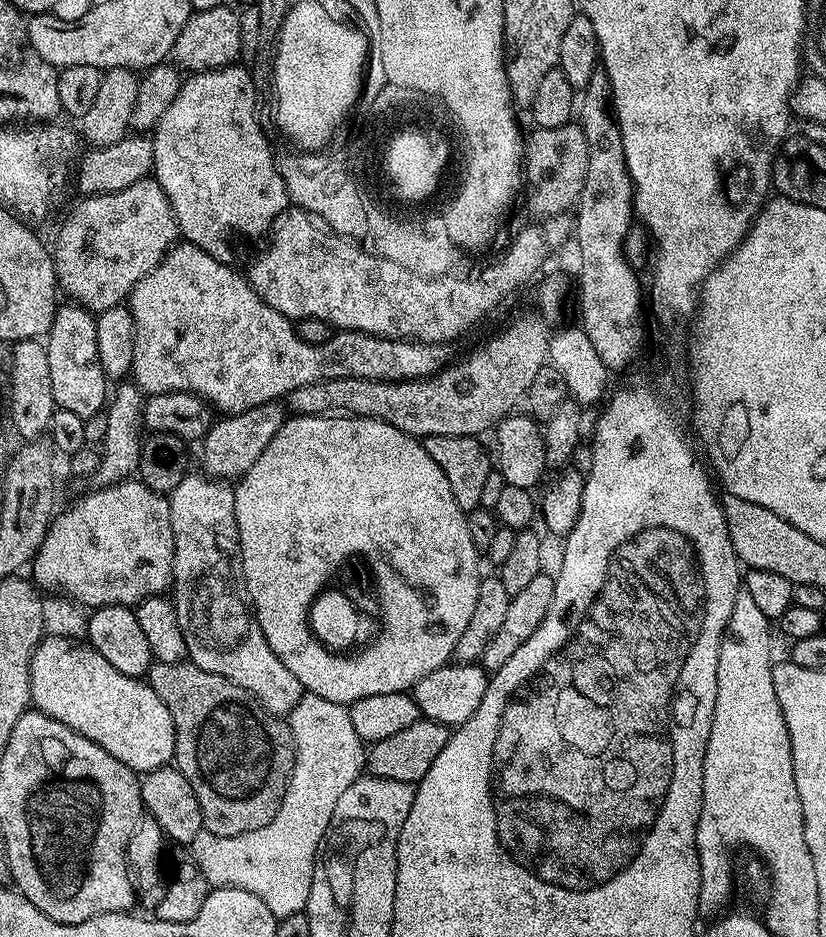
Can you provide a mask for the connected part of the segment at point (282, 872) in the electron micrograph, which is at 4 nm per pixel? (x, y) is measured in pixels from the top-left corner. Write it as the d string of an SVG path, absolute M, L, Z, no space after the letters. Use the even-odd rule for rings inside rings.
M305 692L294 710L288 713L286 723L292 731L296 761L274 818L270 818L266 826L258 826L258 830L250 830L237 836L219 836L203 831L190 845L191 863L202 870L209 886L246 890L254 894L254 898L262 898L262 902L266 902L266 910L270 910L270 914L278 918L293 916L307 909L316 858L320 855L324 835L334 814L334 806L338 806L342 790L349 788L366 768L366 745L358 738L358 734L354 734L354 726L350 723L350 714L345 705L326 702L326 698L318 698L318 694Z

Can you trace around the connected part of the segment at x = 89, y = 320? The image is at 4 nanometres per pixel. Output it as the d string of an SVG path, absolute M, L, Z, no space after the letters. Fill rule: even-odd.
M64 303L57 307L52 328L46 337L53 398L57 408L65 408L87 418L105 411L110 400L110 381L98 356L96 316L79 303Z

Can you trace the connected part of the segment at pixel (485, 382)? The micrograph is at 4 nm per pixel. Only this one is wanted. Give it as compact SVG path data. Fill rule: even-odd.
M516 316L508 328L497 336L484 340L469 356L453 359L447 368L428 376L424 380L367 380L366 378L334 378L298 386L286 398L286 404L298 416L325 416L326 418L350 418L361 416L371 420L381 420L408 436L475 436L483 437L483 432L495 429L496 425L513 411L516 403L528 395L530 382L534 382L538 370L549 363L548 343L550 329L543 316Z

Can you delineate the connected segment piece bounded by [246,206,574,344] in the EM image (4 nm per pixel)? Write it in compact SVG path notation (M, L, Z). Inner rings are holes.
M289 206L284 209L284 212L278 219L276 223L272 226L272 231L270 233L270 239L267 241L268 249L257 258L252 264L252 269L246 272L249 284L252 285L252 289L256 291L262 298L262 302L266 302L266 306L270 306L274 310L281 312L283 316L287 316L289 320L295 322L301 320L302 318L322 318L322 322L332 325L333 329L343 330L346 332L365 332L371 336L385 336L391 340L417 340L423 344L443 344L445 342L453 342L459 338L463 332L468 331L470 328L474 327L480 319L483 318L487 312L492 312L508 295L511 294L515 288L520 288L523 286L527 280L535 281L537 279L536 271L551 258L552 252L556 252L564 243L569 243L570 237L574 232L574 220L568 212L560 213L557 216L550 216L544 219L537 219L535 222L530 222L512 241L508 244L508 253L505 254L501 260L496 260L493 262L489 268L484 268L480 272L480 277L476 276L452 276L456 274L445 274L443 276L436 277L424 277L414 274L398 266L397 263L390 262L386 258L381 256L375 256L366 251L365 248L360 247L356 243L355 239L347 238L341 236L339 232L332 231L327 224L324 223L324 219L321 216L315 216L313 212L308 212L305 208L298 208L295 206Z

